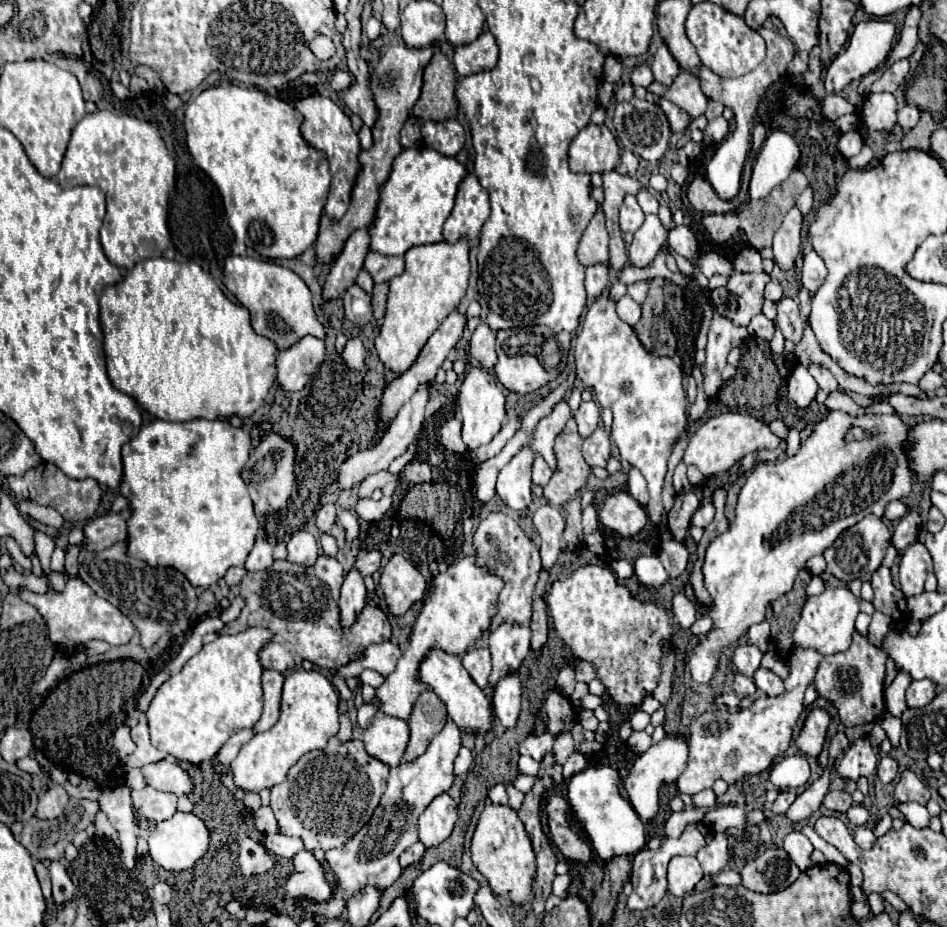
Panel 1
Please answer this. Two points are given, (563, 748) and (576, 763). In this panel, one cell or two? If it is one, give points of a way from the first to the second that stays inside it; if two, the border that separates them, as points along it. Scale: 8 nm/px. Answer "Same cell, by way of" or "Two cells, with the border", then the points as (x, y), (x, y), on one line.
Two cells, with the border (562, 766), (567, 762), (567, 759), (569, 759), (569, 757), (575, 752)

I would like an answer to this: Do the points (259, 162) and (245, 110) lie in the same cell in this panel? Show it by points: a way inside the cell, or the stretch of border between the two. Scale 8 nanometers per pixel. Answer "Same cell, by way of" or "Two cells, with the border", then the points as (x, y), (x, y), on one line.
Same cell, by way of (264, 135)

